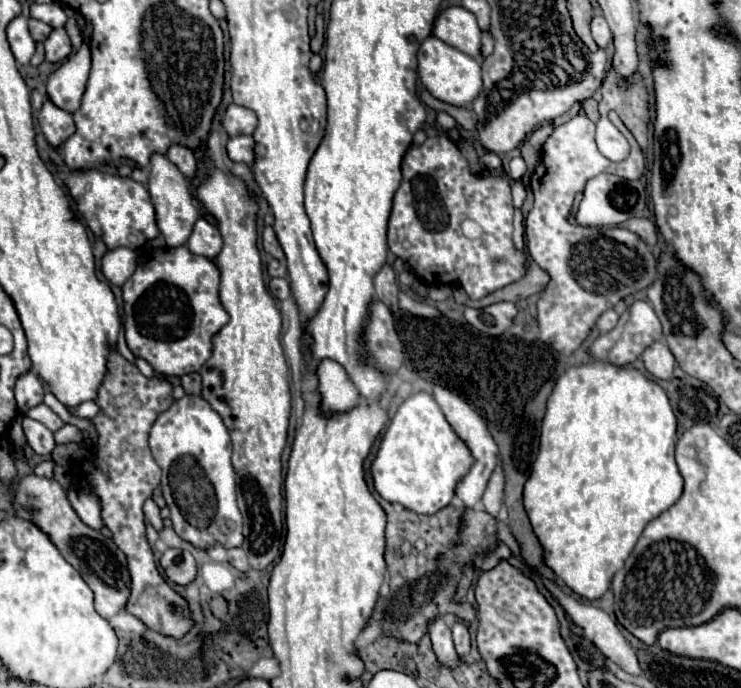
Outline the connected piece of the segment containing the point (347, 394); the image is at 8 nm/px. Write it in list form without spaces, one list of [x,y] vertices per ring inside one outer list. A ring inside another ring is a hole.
[[[320,360],[316,366],[316,378],[320,392],[320,416],[346,414],[358,404],[366,404],[358,388],[352,384],[346,368],[342,368],[342,364],[338,364],[336,360]]]

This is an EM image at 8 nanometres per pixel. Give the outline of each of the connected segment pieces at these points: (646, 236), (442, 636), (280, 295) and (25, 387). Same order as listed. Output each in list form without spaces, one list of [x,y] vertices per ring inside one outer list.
[[[630,218],[622,224],[622,228],[628,228],[632,232],[636,232],[648,246],[654,246],[658,242],[658,230],[656,224],[648,218]]]
[[[434,620],[434,624],[430,624],[430,638],[432,638],[432,648],[438,654],[440,662],[448,668],[456,666],[458,664],[458,654],[454,650],[452,632],[450,632],[450,628],[444,620]]]
[[[272,278],[268,284],[272,296],[276,296],[278,300],[286,300],[290,296],[290,288],[288,288],[288,280],[286,278]]]
[[[26,372],[24,376],[18,378],[14,394],[16,394],[18,412],[26,414],[30,408],[34,408],[34,406],[38,406],[42,402],[44,386],[42,386],[42,382],[32,372]]]

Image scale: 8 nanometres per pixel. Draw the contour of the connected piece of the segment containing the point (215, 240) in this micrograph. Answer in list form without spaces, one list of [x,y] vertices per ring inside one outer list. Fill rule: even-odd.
[[[198,218],[194,224],[194,230],[188,238],[188,248],[194,254],[206,256],[206,258],[216,258],[220,248],[222,248],[222,236],[220,236],[216,226],[212,226],[204,218]]]

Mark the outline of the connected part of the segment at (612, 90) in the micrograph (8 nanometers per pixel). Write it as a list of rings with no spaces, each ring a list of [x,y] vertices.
[[[614,70],[608,72],[604,84],[602,84],[602,100],[600,100],[600,114],[606,116],[610,110],[618,112],[626,128],[634,134],[640,148],[646,148],[648,136],[646,136],[646,122],[648,122],[648,110],[646,110],[646,90],[642,86],[640,76],[636,74],[630,84],[626,84],[624,78],[620,78]]]

